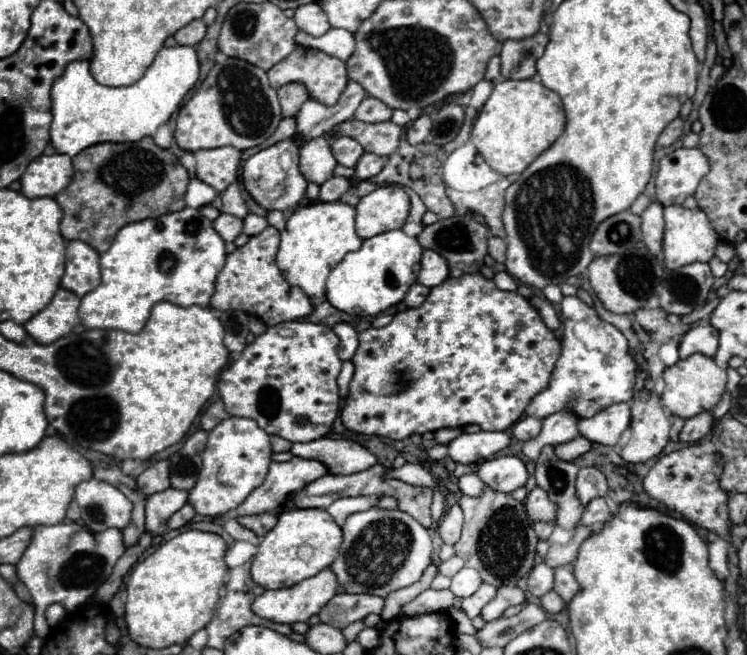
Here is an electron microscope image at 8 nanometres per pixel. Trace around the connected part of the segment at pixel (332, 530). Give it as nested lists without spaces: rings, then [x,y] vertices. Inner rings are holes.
[[[356,496],[356,498],[340,498],[332,502],[326,510],[320,508],[294,508],[286,510],[278,516],[278,524],[262,538],[258,544],[258,554],[252,560],[252,578],[256,584],[264,588],[284,588],[294,586],[320,570],[328,568],[338,556],[342,544],[340,526],[344,520],[354,514],[376,506],[378,496]]]

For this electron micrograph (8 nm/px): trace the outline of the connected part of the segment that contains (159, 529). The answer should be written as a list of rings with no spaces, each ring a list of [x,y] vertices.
[[[162,490],[158,494],[152,494],[146,502],[146,530],[152,534],[164,534],[166,528],[166,520],[178,512],[188,500],[188,492],[186,490]]]

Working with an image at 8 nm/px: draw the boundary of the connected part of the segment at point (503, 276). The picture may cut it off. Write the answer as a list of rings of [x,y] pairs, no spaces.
[[[496,272],[494,284],[496,284],[500,290],[516,290],[516,288],[518,288],[516,280],[514,280],[510,274],[506,274],[506,272]]]

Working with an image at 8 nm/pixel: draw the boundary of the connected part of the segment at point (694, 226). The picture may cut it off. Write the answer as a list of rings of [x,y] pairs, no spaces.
[[[668,206],[668,208],[664,208],[664,220],[666,220],[664,264],[670,270],[676,270],[680,266],[696,262],[696,260],[709,262],[713,258],[713,250],[715,245],[720,242],[720,237],[713,227],[710,226],[708,216],[700,208],[688,210],[684,206]]]

